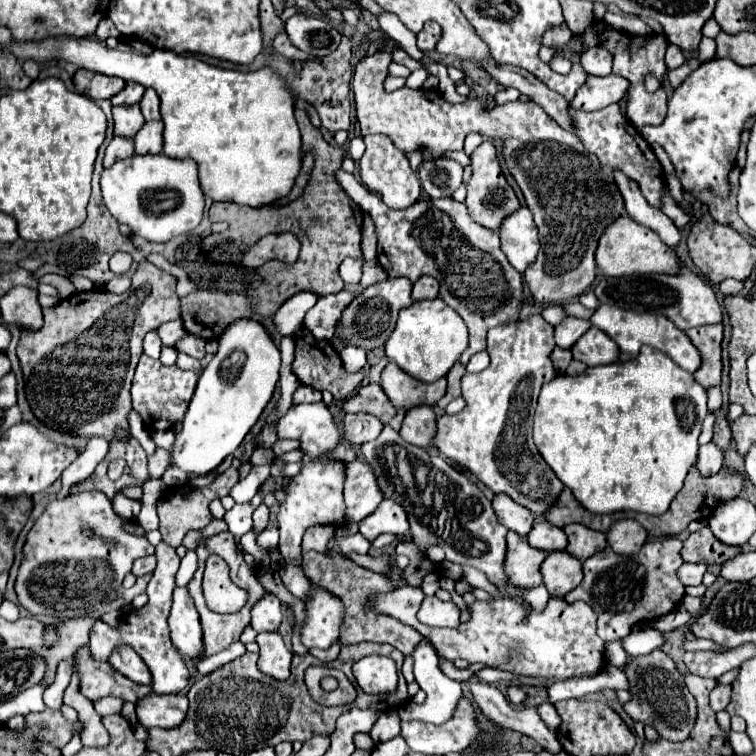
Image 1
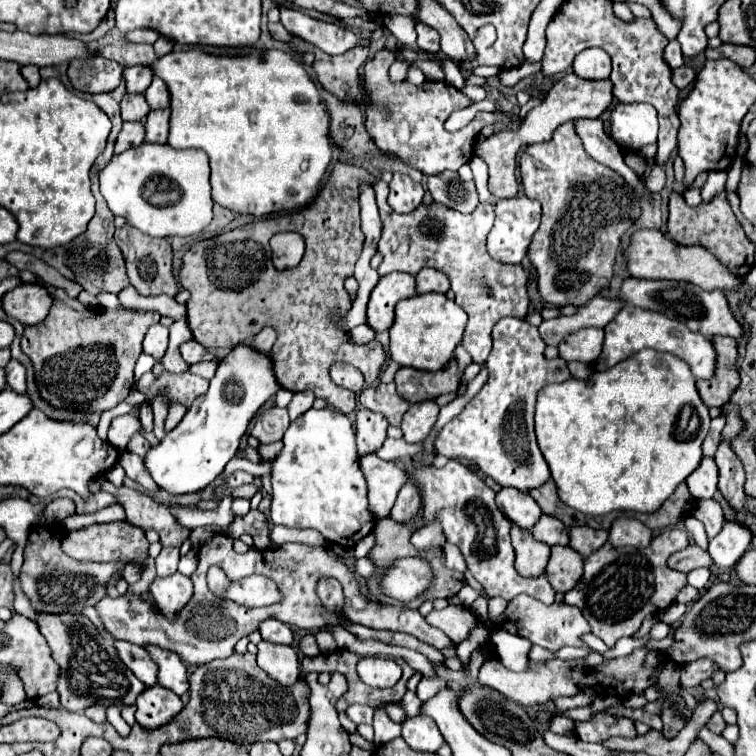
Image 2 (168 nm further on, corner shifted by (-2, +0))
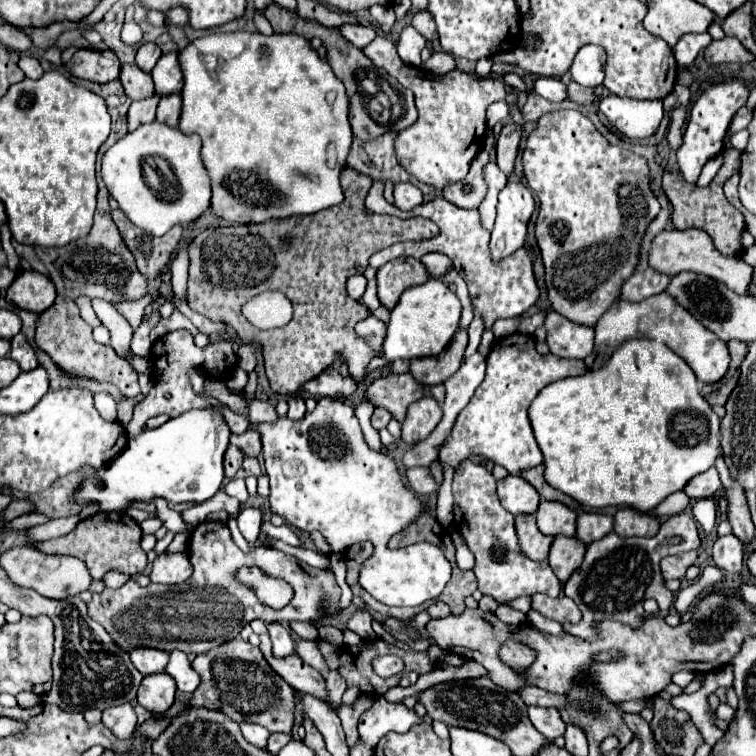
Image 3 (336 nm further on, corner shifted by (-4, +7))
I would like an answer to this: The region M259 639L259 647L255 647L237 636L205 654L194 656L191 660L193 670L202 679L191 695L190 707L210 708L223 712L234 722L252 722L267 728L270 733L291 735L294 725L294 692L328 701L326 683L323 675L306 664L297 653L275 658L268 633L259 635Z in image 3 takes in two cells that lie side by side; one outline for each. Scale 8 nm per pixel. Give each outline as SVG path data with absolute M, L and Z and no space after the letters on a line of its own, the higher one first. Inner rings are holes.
M269 634L259 635L259 648L263 652L269 667L283 678L287 685L295 692L316 696L320 700L328 701L328 691L323 675L315 668L306 664L297 653L283 658L275 658L272 654L272 643Z
M237 636L213 648L205 654L194 656L192 667L197 674L201 675L199 687L192 693L190 707L205 707L214 711L223 712L231 720L237 723L252 722L267 728L270 733L283 733L291 735L293 729L293 712L295 709L294 691L287 682L283 681L278 674L269 667L266 658L259 647L253 646L249 641Z

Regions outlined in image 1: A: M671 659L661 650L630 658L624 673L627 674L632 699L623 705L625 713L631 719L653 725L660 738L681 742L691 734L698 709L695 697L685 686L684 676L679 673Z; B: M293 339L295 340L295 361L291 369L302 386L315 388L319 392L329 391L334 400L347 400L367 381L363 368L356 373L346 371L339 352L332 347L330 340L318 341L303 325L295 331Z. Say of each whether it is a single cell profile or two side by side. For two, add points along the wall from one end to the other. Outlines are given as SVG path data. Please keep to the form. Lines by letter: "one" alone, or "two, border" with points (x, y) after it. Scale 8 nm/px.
A: one
B: one

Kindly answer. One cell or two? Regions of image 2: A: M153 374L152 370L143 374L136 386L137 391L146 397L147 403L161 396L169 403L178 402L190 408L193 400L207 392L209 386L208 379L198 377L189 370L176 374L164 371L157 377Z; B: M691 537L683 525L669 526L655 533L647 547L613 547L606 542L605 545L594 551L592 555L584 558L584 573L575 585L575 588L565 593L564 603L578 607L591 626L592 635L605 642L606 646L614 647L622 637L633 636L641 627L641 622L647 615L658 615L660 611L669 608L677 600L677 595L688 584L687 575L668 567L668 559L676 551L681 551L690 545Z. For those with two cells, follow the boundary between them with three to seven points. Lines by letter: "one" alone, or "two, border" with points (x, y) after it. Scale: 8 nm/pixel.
A: one
B: one

